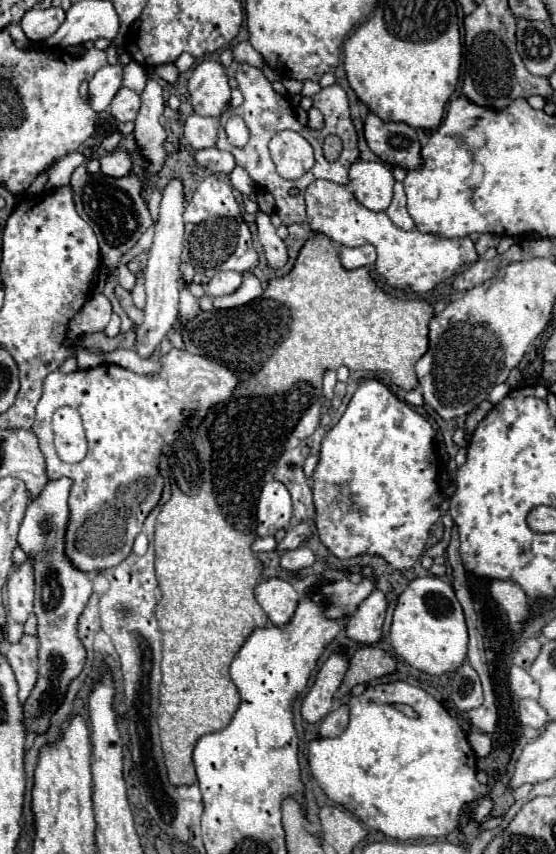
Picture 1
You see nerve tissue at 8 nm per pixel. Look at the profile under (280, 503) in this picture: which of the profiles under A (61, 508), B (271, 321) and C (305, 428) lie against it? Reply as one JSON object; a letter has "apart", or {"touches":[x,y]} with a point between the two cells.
{"A":"apart","B":{"touches":[256,506]},"C":"apart"}

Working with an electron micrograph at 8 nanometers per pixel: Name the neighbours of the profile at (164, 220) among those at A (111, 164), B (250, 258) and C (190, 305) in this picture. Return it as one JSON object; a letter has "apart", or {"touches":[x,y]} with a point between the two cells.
{"A":"apart","B":{"touches":[183,244]},"C":{"touches":[178,305]}}

